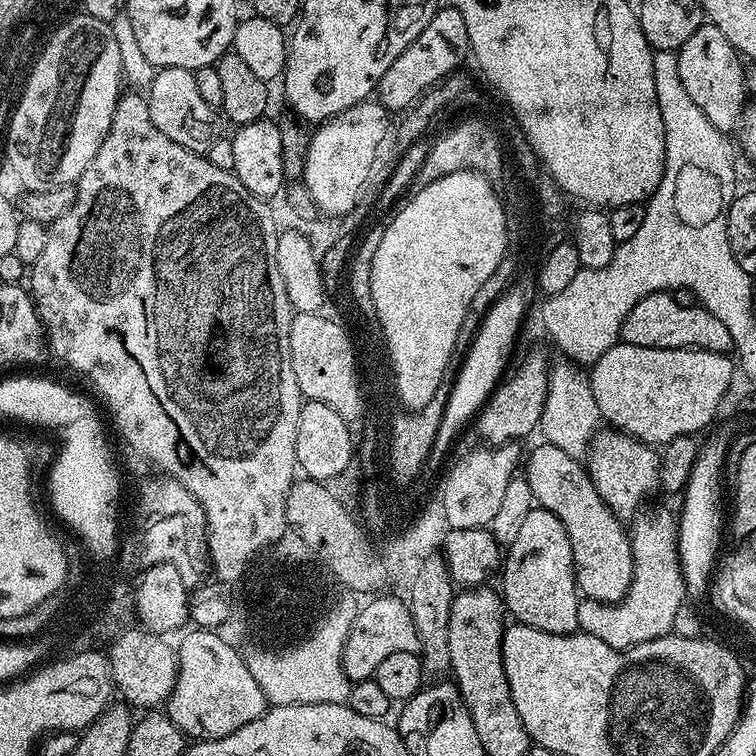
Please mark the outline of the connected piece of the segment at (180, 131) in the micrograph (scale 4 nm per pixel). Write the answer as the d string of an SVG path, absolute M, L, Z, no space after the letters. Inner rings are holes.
M162 68L157 71L156 76L152 80L152 84L146 89L146 99L148 109L150 110L150 122L154 122L154 126L158 126L158 130L162 130L162 134L166 134L166 138L170 138L174 142L178 142L178 146L186 146L192 152L201 154L207 153L212 141L217 139L216 132L216 116L218 120L217 109L210 106L210 102L206 102L206 98L202 98L202 94L198 91L198 82L196 81L195 71L191 68Z

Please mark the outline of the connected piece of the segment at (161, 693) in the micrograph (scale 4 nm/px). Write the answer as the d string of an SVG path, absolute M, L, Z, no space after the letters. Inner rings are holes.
M129 627L111 641L106 655L112 667L112 678L117 689L124 691L123 699L133 709L156 710L167 701L176 685L178 652L167 644L163 635L149 632L143 627Z

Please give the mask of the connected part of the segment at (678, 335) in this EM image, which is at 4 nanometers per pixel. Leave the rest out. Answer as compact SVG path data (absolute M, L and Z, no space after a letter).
M655 292L626 318L620 327L620 340L630 346L646 346L647 348L701 348L711 352L730 352L733 351L730 330L719 320L714 318L703 306L678 306L675 298L668 292Z

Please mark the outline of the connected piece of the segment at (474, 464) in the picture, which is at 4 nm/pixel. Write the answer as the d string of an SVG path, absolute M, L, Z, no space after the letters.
M519 443L480 447L484 448L476 448L473 452L466 453L445 474L444 485L438 491L439 500L445 506L449 528L488 528L491 520L503 510L508 487L512 484L512 475L515 472L517 475L518 465L522 460Z

